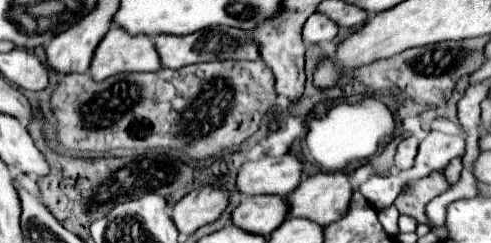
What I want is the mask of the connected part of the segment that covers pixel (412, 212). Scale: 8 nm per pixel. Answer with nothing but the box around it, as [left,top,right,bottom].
[395,171,451,223]

